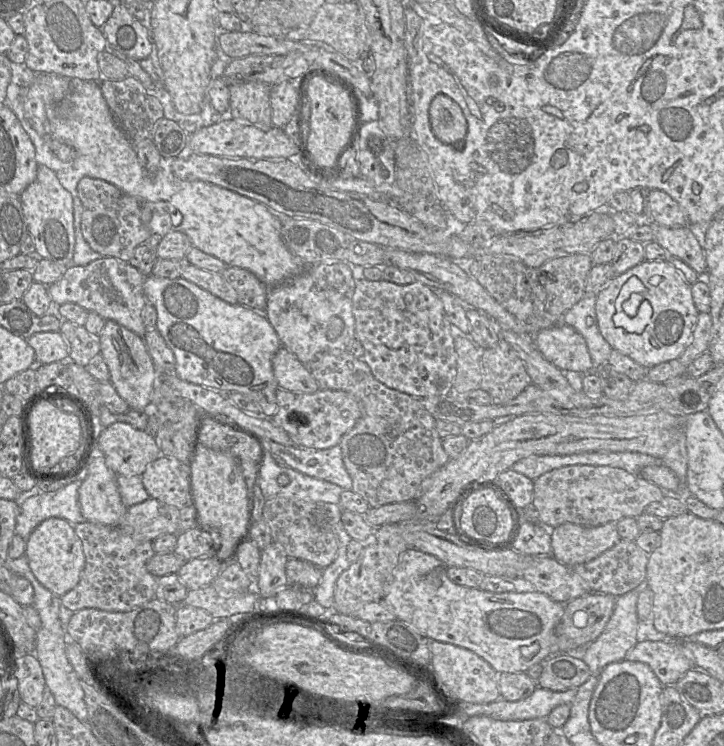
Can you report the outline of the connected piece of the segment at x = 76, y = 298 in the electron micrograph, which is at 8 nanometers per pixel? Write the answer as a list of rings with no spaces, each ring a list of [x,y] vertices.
[[[101,257],[84,266],[69,266],[59,280],[47,286],[47,290],[54,306],[75,303],[87,312],[115,321],[143,338],[146,333],[143,321],[143,309],[147,303],[145,278],[129,262],[115,257]]]

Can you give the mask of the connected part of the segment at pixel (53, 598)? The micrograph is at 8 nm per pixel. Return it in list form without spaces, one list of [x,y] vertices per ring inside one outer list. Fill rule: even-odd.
[[[25,555],[17,559],[7,558],[3,566],[9,569],[14,575],[26,578],[33,586],[33,606],[37,610],[41,619],[40,629],[36,631],[36,647],[34,649],[34,654],[41,665],[46,688],[48,688],[53,694],[57,705],[65,707],[81,722],[87,723],[88,710],[84,701],[84,692],[80,685],[80,678],[74,671],[66,656],[66,644],[68,641],[66,626],[74,612],[61,605],[60,597],[53,594],[39,583],[32,573],[28,559]]]

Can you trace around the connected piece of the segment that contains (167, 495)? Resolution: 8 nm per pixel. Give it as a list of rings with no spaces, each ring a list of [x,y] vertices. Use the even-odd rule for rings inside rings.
[[[160,454],[146,467],[141,478],[150,498],[178,509],[189,506],[185,462]]]

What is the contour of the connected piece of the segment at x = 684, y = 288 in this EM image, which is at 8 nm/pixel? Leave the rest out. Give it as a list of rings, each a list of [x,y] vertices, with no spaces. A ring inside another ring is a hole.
[[[644,260],[617,275],[597,294],[596,316],[599,330],[612,349],[627,355],[646,369],[678,359],[688,346],[699,311],[692,296],[692,286],[667,260]]]

